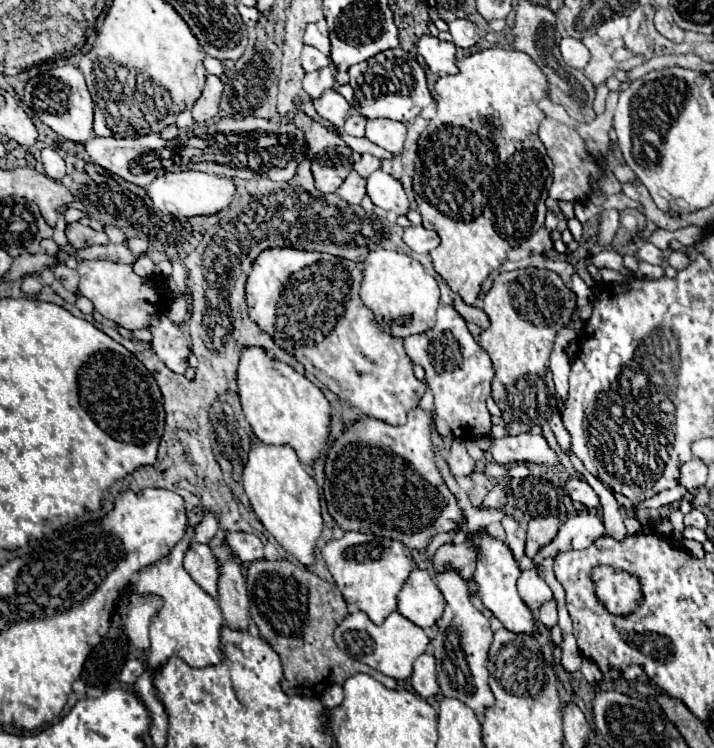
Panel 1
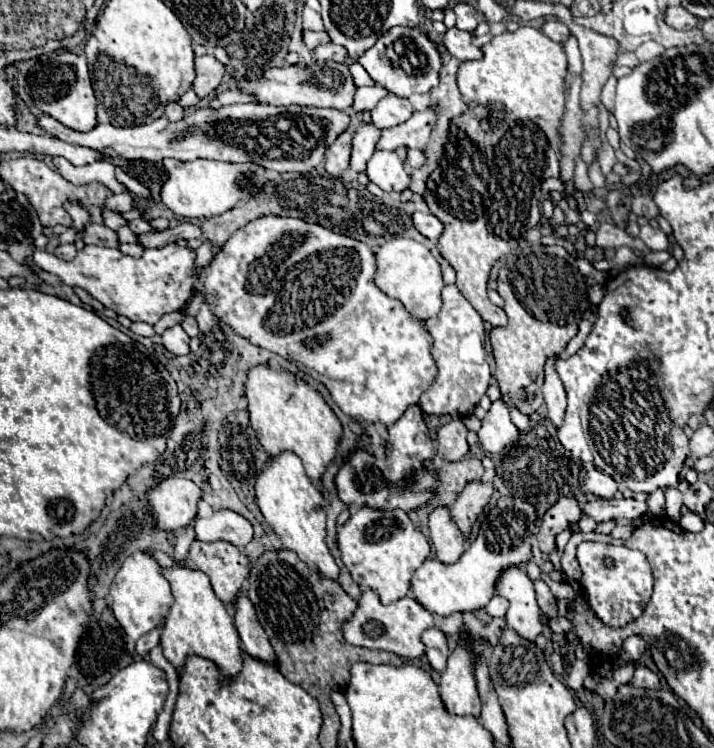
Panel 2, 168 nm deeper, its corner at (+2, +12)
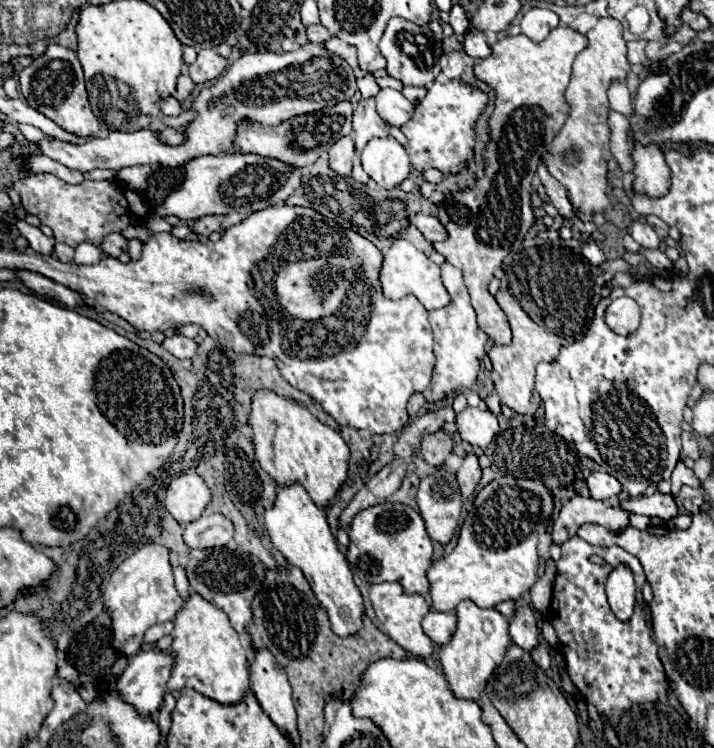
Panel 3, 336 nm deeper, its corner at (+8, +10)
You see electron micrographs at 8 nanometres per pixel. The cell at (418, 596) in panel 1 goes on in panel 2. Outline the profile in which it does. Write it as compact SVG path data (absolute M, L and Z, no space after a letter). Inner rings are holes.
M500 496L496 506L486 512L480 522L476 540L462 552L460 560L454 564L444 564L440 560L426 560L412 578L414 598L440 616L450 616L454 612L480 610L486 608L492 596L498 594L496 582L500 572L510 566L526 566L532 560L532 532L530 526L536 524L536 506L520 496Z

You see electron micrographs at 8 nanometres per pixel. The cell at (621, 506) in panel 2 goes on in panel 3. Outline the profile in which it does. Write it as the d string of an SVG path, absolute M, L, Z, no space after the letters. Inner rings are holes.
M660 492L652 494L650 498L640 496L640 498L624 498L618 502L618 506L622 510L626 510L628 514L644 514L650 518L662 518L662 520L670 520L678 514L678 506L674 502L674 496L664 496Z

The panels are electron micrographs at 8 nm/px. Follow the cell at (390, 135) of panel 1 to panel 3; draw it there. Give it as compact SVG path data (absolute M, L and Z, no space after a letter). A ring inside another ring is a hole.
M386 88L386 90L380 90L380 94L376 96L376 112L390 126L400 128L402 124L406 124L412 118L412 110L414 110L414 104L408 102L398 90Z

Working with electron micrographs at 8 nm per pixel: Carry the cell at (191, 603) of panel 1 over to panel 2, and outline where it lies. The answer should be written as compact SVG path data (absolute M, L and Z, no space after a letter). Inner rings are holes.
M174 564L172 568L166 568L164 576L170 582L174 594L174 606L170 608L170 614L164 622L164 632L160 640L164 656L176 668L184 668L188 656L206 658L216 664L224 682L230 682L242 670L242 642L234 626L234 618L216 598L208 576L200 570L190 570L184 564Z

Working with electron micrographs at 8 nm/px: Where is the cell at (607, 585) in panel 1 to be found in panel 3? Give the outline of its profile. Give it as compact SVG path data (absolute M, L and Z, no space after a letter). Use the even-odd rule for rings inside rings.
M574 536L562 544L562 556L558 560L558 572L554 582L550 622L558 634L560 648L566 660L566 670L580 690L580 694L596 706L596 710L612 724L618 724L620 716L632 706L648 700L666 700L668 680L658 658L658 646L654 644L650 630L646 628L646 612L642 600L642 586L646 582L644 570L636 556L620 546L592 546ZM592 554L600 554L606 566L590 562ZM626 564L636 582L636 608L628 622L620 622L608 608L606 578L618 566Z

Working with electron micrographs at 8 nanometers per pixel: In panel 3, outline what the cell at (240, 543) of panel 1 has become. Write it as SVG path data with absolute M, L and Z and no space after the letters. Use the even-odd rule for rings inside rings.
M204 514L184 524L184 542L190 548L226 546L234 538L234 524L222 514Z

